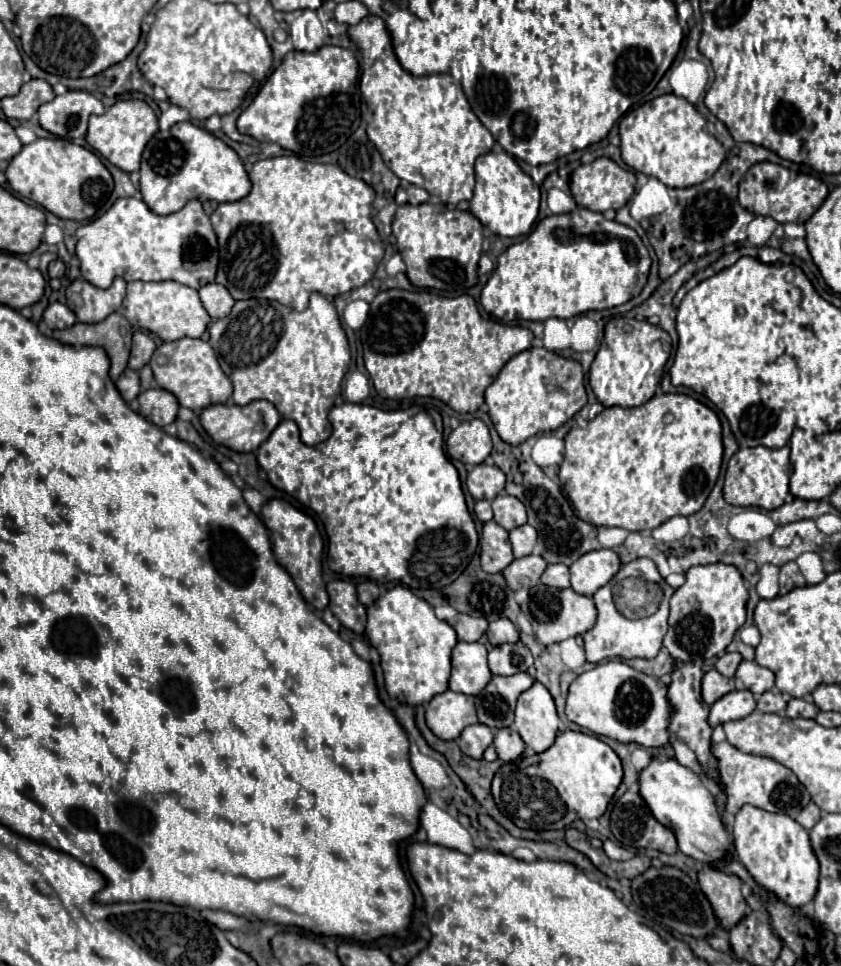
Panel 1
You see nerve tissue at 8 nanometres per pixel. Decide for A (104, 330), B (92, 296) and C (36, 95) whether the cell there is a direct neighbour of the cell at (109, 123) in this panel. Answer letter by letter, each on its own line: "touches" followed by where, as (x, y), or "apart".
A: apart
B: apart
C: apart

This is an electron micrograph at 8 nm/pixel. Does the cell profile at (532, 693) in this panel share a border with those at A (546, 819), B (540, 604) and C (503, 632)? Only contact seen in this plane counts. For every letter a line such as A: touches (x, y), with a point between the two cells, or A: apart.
A: touches (549, 746)
B: apart
C: apart

